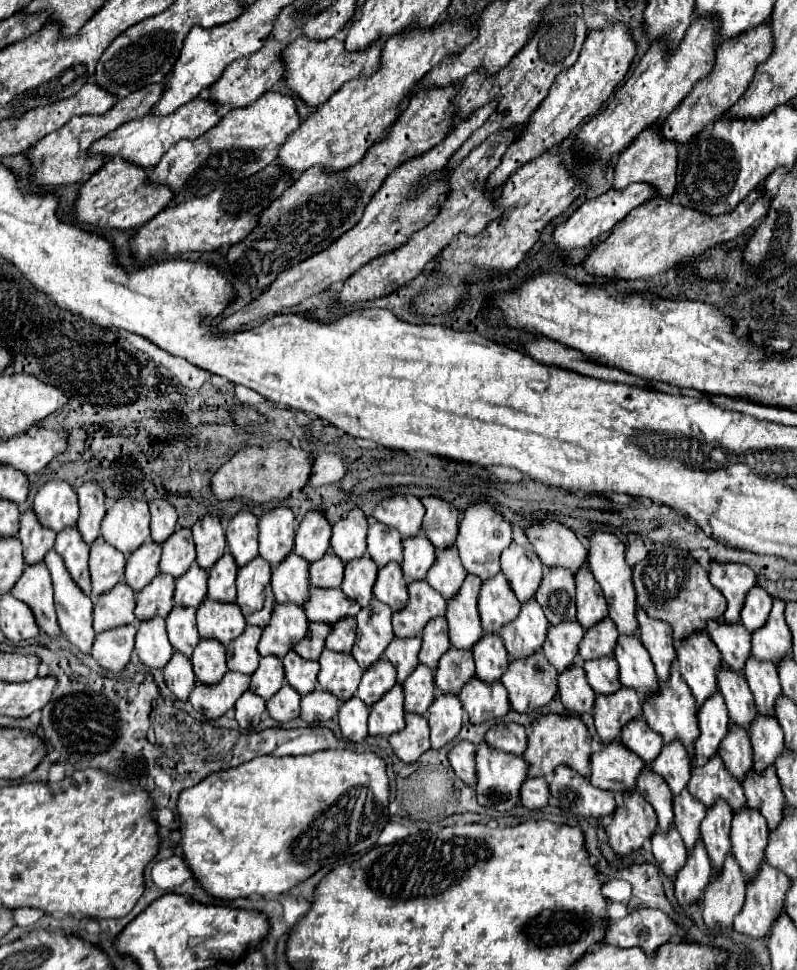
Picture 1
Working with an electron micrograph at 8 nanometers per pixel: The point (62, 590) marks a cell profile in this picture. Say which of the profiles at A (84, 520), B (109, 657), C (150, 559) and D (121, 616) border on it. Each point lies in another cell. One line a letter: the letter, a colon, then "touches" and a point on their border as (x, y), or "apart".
A: apart
B: touches (93, 643)
C: apart
D: touches (92, 615)

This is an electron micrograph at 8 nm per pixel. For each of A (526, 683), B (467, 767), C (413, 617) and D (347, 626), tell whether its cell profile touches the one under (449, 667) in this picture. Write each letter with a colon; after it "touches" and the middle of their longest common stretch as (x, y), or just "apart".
A: apart
B: apart
C: apart
D: apart

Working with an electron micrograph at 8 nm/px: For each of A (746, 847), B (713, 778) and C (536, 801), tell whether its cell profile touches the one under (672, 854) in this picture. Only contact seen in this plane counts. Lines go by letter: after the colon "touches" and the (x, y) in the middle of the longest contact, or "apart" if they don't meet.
A: apart
B: apart
C: apart

